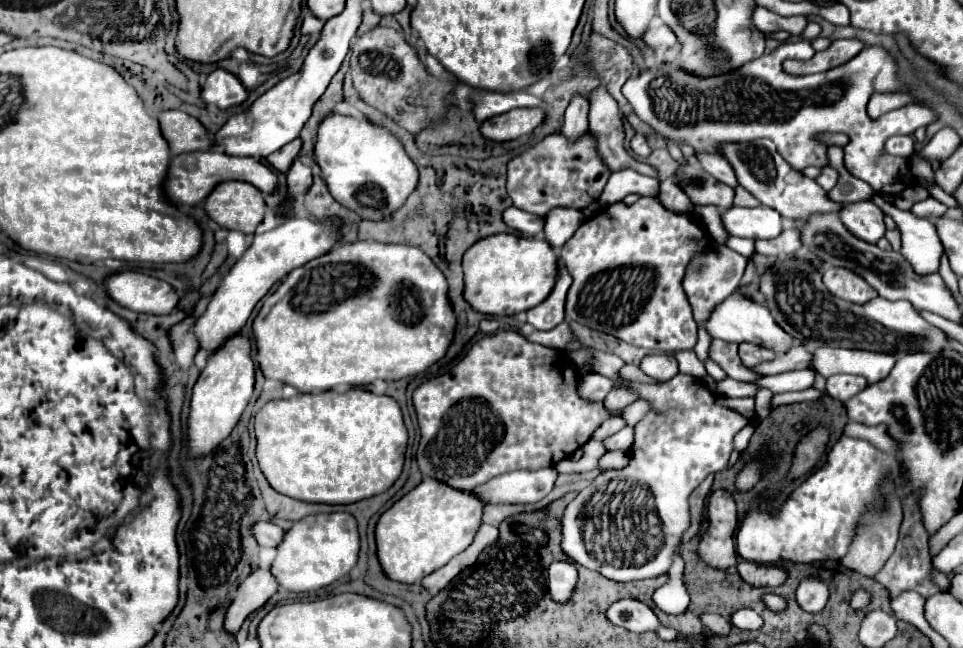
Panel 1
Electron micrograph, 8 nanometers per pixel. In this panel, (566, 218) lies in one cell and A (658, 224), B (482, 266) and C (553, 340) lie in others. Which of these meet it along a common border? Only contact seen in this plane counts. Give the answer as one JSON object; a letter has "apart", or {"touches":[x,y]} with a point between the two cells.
{"A":{"touches":[572,234]},"B":{"touches":[550,245]},"C":"apart"}

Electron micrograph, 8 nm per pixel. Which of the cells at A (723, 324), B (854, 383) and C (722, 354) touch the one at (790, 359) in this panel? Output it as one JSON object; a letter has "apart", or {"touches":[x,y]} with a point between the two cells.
{"A":{"touches":[787,349]},"B":"apart","C":{"touches":[755,372]}}

